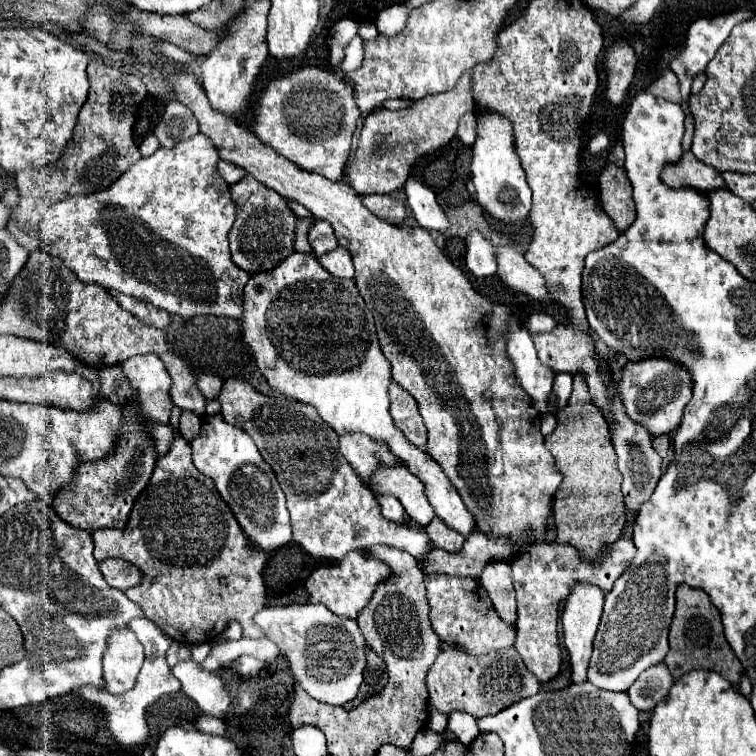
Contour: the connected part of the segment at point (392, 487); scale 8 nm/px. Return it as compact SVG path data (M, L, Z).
M398 466L392 470L380 470L376 474L376 486L388 490L394 498L398 498L406 510L406 514L420 526L428 526L436 512L426 498L426 486L414 476L408 468Z

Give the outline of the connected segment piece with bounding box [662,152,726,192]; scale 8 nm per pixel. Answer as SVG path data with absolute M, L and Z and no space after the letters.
M686 152L678 164L668 166L662 178L670 186L692 186L700 192L712 192L726 186L722 174L712 166L704 166L692 152Z

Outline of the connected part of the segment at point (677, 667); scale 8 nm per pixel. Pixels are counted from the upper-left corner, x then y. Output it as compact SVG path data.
M686 584L678 586L676 590L676 612L670 626L670 652L664 658L664 664L668 666L674 680L684 676L690 670L704 668L720 674L734 686L740 684L740 678L744 674L744 666L736 658L734 650L724 638L724 628L720 620L720 612L710 602L708 594L698 588L690 588Z

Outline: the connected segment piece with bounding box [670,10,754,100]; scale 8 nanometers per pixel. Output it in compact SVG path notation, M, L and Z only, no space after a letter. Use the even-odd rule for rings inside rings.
M738 10L730 16L714 16L714 18L698 18L690 28L688 28L688 34L686 34L686 42L684 42L684 48L682 52L672 60L670 68L672 72L678 76L680 80L680 92L682 92L682 100L688 100L690 96L690 86L692 86L692 80L706 70L708 62L714 58L716 50L722 46L722 42L728 38L730 30L734 24L750 18L754 12L752 10Z

